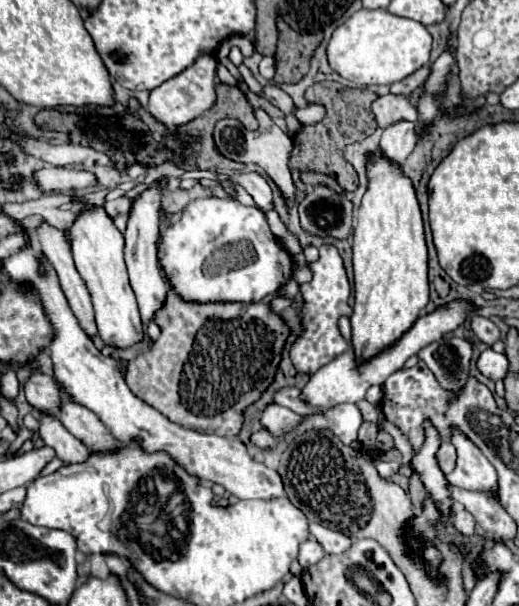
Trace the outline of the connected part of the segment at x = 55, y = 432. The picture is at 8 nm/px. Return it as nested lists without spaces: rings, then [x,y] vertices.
[[[41,413],[39,419],[41,419],[39,435],[43,437],[45,445],[51,445],[55,449],[55,453],[61,461],[85,463],[89,459],[89,449],[77,437],[71,437],[71,433],[67,433],[67,429],[63,429],[63,425],[57,417]]]

